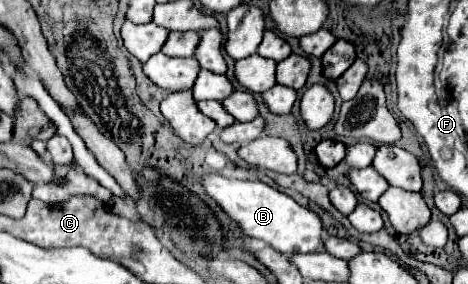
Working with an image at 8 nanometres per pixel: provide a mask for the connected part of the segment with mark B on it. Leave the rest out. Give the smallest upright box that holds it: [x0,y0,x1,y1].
[200,175,324,255]

